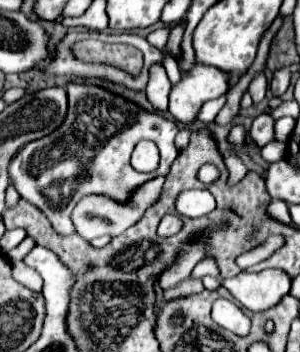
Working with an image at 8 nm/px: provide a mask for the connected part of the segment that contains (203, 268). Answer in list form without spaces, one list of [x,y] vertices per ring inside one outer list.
[[[203,258],[195,268],[193,268],[193,278],[197,280],[203,280],[205,276],[213,276],[213,278],[219,278],[219,268],[217,268],[217,262],[213,258]]]

